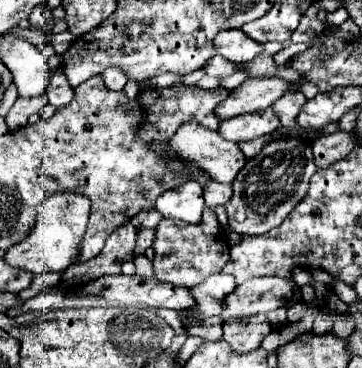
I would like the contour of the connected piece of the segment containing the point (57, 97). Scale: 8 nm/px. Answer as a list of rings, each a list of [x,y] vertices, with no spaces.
[[[56,70],[56,74],[52,76],[52,80],[48,84],[46,94],[48,94],[48,100],[50,100],[50,104],[54,108],[62,108],[62,106],[70,104],[72,96],[74,96],[74,90],[68,84],[68,80],[66,80],[66,76],[64,76],[62,70]]]

